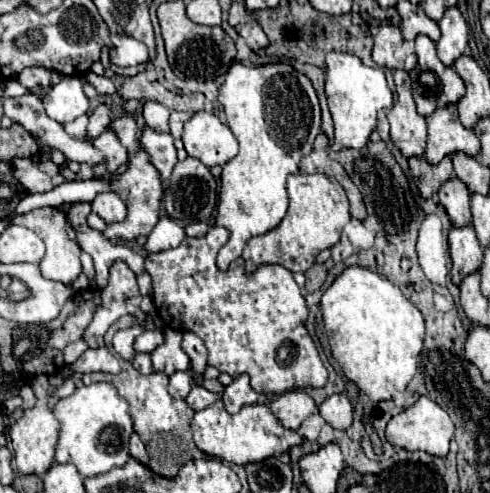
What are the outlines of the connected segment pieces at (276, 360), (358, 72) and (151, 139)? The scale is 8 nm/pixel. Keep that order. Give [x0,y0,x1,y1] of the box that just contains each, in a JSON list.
[[145,226,327,394],[325,52,393,150],[141,126,177,190]]

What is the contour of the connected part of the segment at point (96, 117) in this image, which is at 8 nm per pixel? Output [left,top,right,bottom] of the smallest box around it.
[87,104,111,140]

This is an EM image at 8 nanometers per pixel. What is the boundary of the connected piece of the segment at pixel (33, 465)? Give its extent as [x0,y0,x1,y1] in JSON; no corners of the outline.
[7,374,59,476]

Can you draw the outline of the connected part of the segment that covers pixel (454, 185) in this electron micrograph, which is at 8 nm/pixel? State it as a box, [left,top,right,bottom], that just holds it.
[439,178,471,226]

